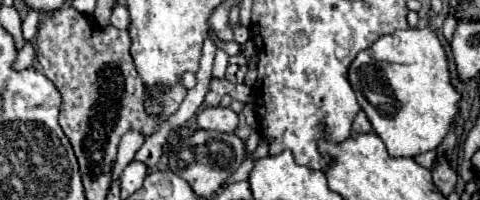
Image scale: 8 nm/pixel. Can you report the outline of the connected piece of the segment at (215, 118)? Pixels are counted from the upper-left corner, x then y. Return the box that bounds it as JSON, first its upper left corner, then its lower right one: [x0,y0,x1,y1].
[197,108,237,132]

